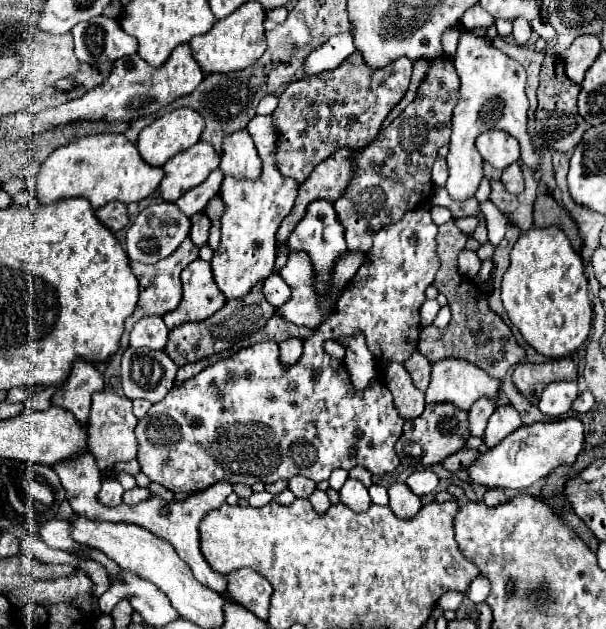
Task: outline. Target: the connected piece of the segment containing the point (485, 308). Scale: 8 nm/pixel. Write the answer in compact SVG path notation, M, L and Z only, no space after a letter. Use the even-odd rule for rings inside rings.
M453 220L439 226L437 232L437 258L441 262L433 286L445 294L451 308L451 324L443 330L435 326L427 326L419 334L419 352L429 362L439 362L445 358L463 358L481 370L485 370L493 378L503 378L507 370L519 364L525 358L525 350L517 344L509 326L489 308L487 294L467 276L461 276L457 270L457 254L465 248L467 236L455 226Z

